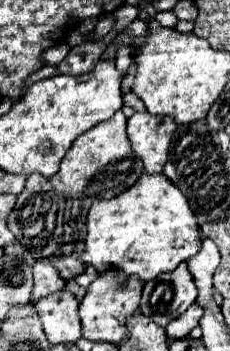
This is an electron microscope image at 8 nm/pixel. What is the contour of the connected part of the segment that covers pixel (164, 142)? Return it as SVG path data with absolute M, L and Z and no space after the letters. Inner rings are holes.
M135 112L129 118L127 134L133 152L143 160L147 174L163 172L167 162L167 148L177 124L173 118L153 116L149 112Z

